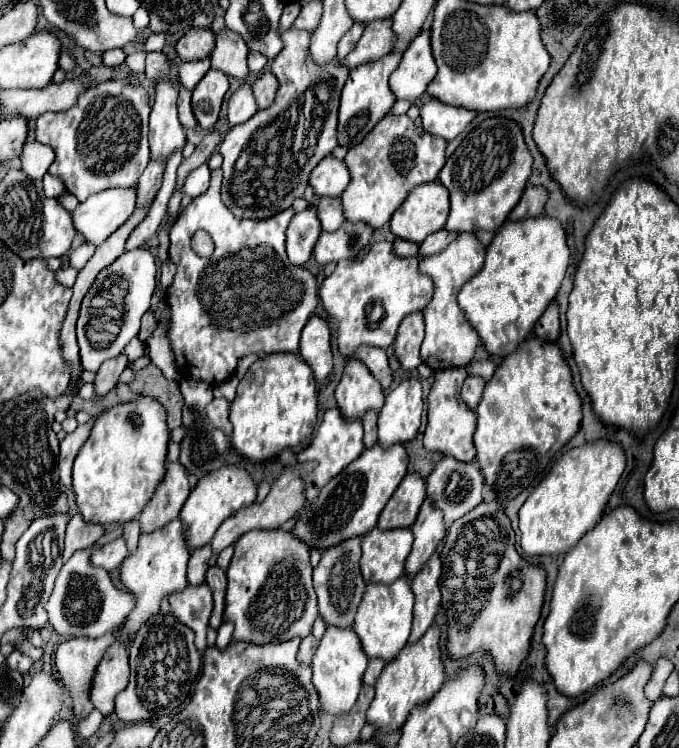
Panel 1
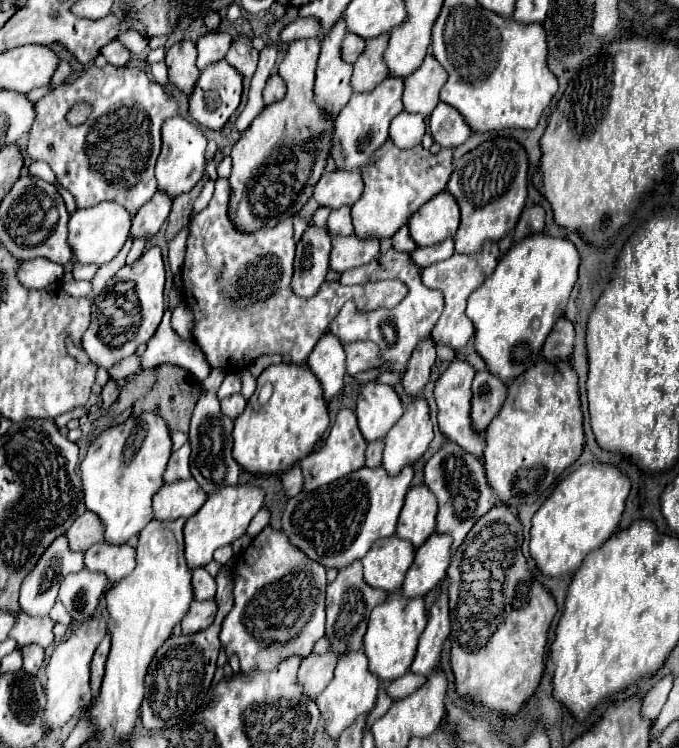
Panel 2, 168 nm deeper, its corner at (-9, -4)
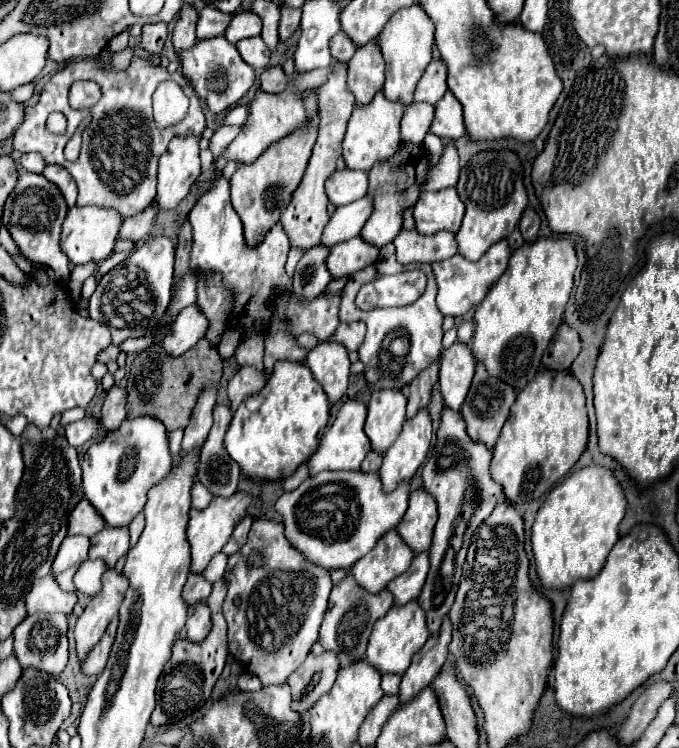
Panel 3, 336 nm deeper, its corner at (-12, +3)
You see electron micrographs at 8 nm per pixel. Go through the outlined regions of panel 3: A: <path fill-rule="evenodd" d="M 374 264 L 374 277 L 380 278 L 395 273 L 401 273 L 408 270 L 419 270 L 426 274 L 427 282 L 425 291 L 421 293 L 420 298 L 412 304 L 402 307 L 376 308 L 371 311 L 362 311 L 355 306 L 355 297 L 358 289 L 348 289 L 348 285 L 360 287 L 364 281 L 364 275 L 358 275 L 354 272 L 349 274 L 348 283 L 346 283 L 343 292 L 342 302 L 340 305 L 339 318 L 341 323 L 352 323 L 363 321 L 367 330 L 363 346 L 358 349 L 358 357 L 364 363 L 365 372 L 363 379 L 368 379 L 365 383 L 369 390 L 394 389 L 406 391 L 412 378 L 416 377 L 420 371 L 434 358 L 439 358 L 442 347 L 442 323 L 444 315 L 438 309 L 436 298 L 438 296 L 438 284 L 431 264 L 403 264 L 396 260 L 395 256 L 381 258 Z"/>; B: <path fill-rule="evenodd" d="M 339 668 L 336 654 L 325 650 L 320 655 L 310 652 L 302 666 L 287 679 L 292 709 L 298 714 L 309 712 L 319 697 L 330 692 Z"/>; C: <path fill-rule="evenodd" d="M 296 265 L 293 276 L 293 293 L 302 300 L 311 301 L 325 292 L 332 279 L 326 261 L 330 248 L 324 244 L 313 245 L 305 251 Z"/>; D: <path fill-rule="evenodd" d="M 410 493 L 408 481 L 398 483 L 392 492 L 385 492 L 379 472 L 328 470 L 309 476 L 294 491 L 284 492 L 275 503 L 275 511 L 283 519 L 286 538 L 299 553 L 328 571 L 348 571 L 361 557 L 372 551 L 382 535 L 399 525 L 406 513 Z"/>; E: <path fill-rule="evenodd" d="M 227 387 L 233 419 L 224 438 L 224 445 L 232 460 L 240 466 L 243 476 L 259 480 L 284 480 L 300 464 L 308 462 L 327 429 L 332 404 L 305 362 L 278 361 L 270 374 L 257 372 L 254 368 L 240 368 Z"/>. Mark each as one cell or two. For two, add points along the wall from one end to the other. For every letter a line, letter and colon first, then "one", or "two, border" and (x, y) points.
A: one
B: one
C: one
D: one
E: two, border (267, 374), (261, 389), (248, 396), (234, 412)

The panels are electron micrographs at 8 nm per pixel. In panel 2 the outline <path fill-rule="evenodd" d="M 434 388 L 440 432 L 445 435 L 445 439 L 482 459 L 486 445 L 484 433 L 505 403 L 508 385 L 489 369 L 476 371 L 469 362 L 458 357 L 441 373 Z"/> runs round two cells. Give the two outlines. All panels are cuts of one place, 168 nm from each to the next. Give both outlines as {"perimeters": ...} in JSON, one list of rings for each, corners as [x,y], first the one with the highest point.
{"perimeters":[[[[461,357],[453,359],[449,366],[441,373],[440,378],[435,384],[435,401],[437,402],[437,422],[440,432],[445,435],[445,439],[453,441],[459,444],[462,449],[470,454],[474,454],[477,458],[482,459],[485,448],[485,436],[484,433],[477,433],[473,430],[472,422],[470,418],[471,411],[471,399],[472,399],[472,381],[475,376],[475,368]]],[[[489,369],[475,371],[470,411],[475,432],[485,433],[505,403],[507,394],[508,385],[489,372]]]]}

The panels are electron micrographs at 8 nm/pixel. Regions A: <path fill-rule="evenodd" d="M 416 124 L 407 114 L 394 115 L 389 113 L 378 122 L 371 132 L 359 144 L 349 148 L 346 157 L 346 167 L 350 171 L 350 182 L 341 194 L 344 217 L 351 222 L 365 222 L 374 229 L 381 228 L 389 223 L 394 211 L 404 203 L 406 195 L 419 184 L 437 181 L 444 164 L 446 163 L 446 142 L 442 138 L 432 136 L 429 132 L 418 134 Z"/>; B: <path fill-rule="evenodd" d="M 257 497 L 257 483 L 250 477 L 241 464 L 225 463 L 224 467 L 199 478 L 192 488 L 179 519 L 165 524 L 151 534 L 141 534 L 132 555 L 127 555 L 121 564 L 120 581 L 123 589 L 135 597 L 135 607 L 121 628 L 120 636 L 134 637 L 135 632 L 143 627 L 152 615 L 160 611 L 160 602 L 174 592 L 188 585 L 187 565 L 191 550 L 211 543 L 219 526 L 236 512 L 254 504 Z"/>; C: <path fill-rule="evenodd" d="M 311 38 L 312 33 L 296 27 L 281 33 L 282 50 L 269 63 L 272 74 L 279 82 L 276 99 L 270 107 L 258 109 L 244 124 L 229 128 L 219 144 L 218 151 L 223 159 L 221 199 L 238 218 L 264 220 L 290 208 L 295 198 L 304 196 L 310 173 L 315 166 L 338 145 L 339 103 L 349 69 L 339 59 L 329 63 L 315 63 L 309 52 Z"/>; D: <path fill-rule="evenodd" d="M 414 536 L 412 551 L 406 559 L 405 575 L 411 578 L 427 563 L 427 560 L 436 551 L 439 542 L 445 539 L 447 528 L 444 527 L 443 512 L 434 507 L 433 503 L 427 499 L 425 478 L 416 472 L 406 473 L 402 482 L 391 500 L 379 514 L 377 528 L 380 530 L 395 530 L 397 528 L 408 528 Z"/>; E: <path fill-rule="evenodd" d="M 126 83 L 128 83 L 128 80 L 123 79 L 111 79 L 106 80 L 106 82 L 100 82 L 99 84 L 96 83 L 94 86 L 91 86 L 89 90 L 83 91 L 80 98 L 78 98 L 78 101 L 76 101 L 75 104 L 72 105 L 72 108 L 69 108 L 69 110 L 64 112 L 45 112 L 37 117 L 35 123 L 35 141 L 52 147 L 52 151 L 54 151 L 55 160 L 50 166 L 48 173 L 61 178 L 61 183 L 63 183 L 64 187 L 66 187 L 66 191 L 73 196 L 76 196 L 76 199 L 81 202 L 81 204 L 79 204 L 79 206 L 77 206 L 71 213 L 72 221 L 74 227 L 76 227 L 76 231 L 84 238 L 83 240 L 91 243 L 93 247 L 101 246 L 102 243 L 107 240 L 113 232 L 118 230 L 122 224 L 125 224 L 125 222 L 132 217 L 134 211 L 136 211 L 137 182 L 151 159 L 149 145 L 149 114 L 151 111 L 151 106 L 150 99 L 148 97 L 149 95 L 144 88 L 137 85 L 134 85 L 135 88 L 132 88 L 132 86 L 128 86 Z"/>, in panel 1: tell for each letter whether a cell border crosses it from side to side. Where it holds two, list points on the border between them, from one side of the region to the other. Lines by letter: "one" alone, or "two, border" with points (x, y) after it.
A: one
B: two, border (180, 519), (186, 528), (185, 537), (190, 550)
C: one
D: two, border (426, 499), (419, 505), (417, 516), (411, 523), (411, 527)
E: two, border (136, 187), (109, 187), (92, 193), (81, 202)

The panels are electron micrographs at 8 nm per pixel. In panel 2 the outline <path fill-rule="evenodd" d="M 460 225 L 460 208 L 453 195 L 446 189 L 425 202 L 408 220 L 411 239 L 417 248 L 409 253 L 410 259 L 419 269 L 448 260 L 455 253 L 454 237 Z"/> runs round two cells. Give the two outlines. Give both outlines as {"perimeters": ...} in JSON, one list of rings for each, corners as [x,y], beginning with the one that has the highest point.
{"perimeters":[[[[446,189],[425,202],[408,220],[411,239],[418,247],[454,239],[459,225],[459,205]]],[[[449,238],[432,246],[417,247],[408,256],[422,270],[431,264],[448,260],[453,253],[455,253],[454,239]]]]}

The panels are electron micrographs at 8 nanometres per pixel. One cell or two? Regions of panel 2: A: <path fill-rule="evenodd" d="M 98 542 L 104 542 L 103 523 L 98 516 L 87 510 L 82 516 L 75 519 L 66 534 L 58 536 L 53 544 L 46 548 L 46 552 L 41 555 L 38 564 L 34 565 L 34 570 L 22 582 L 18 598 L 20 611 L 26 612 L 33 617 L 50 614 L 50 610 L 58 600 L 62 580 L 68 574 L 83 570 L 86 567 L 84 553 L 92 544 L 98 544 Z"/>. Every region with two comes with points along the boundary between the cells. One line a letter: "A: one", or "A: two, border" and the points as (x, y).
A: two, border (64, 534), (68, 545), (72, 549), (83, 553)

